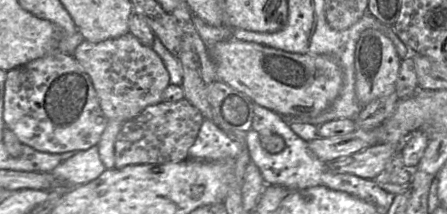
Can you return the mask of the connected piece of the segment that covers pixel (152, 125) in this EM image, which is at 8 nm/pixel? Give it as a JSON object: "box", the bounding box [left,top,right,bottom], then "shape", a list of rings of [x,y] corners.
{"box":[114,98,204,168],"shape":[[[184,98],[176,102],[162,101],[146,107],[136,117],[123,122],[114,145],[115,168],[186,160],[204,120],[201,112]]]}

